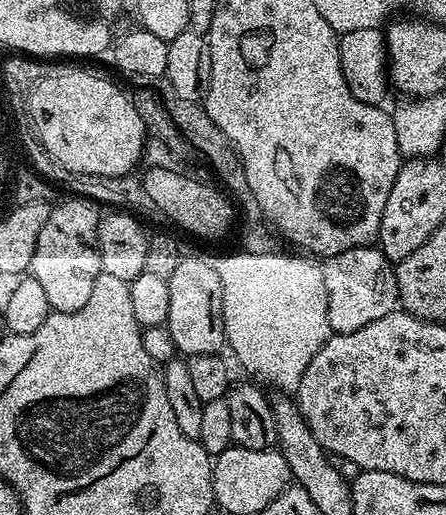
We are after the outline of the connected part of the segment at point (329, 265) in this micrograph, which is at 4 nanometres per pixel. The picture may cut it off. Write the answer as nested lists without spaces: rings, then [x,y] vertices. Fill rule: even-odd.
[[[368,244],[345,249],[330,255],[322,265],[326,290],[326,311],[334,334],[357,332],[381,317],[387,316],[399,306],[399,285],[396,269],[378,247]]]

